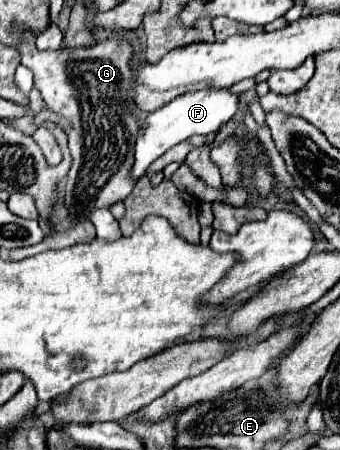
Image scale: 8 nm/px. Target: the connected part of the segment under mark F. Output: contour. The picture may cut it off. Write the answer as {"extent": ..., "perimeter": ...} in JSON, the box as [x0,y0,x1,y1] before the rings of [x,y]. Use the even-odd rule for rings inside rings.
{"extent":[133,88,239,178],"perimeter":[[[207,88],[207,90],[197,90],[197,92],[187,92],[183,96],[177,96],[175,100],[171,100],[163,108],[151,112],[145,118],[145,126],[137,138],[133,176],[141,178],[147,170],[147,166],[153,160],[157,160],[173,144],[179,144],[193,134],[207,136],[207,134],[217,132],[227,120],[233,118],[237,108],[239,108],[239,94],[233,94],[229,88]]]}

